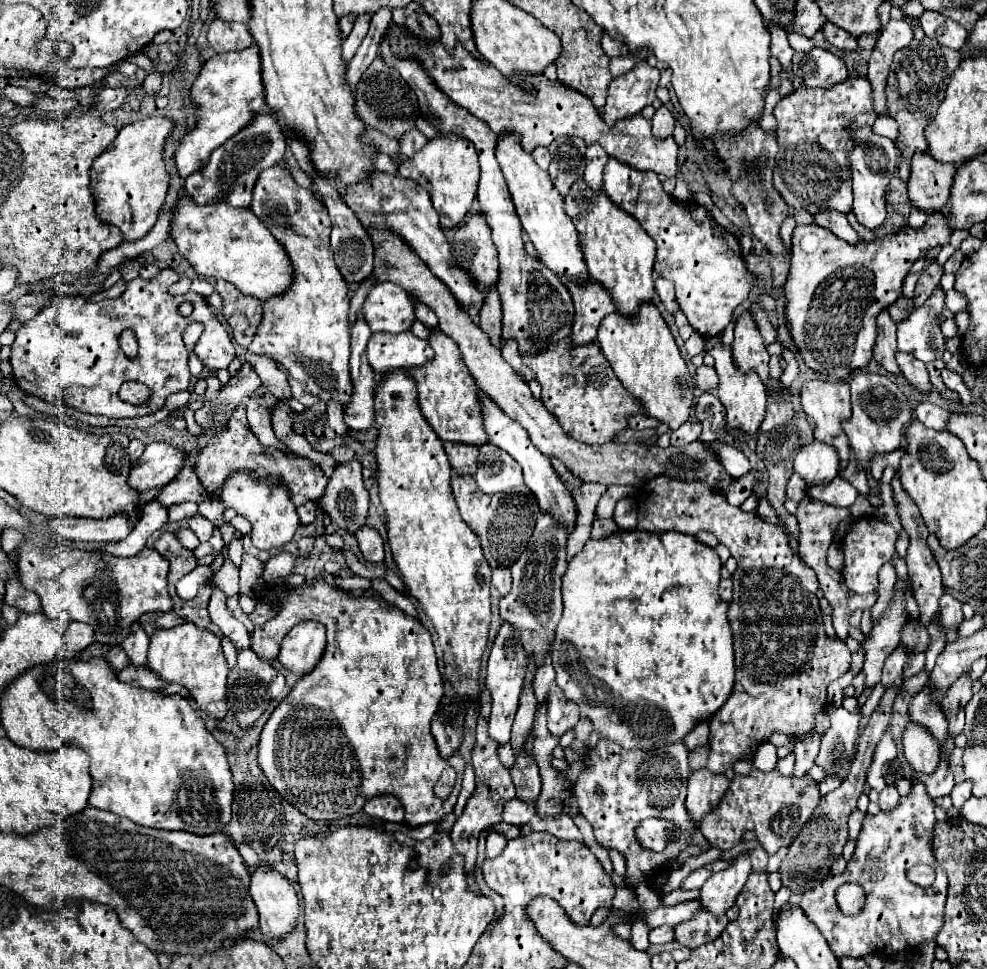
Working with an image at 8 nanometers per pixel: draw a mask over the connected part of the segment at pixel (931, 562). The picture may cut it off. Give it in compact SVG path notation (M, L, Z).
M895 473L895 477L891 479L891 489L893 489L893 499L895 499L895 507L897 507L897 513L899 513L899 519L901 519L901 525L903 529L907 531L909 535L909 549L907 549L907 555L905 555L905 561L907 561L907 567L909 567L909 577L911 577L911 585L913 585L913 593L915 593L915 599L919 603L919 611L921 611L921 623L927 625L933 615L939 611L939 597L943 595L943 583L941 583L941 573L939 573L939 567L937 567L937 561L933 557L933 553L929 551L929 545L927 545L927 529L925 529L925 521L921 519L921 513L917 511L917 505L913 503L913 499L909 499L907 491L901 487L901 481Z

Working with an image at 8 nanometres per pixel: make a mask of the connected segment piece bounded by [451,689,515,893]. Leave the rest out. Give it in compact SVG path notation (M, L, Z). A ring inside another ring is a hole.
M483 689L481 691L481 715L479 715L479 721L477 721L477 743L475 743L475 749L473 749L473 769L475 769L477 785L475 785L475 791L469 797L463 813L459 815L459 819L455 821L455 825L451 829L451 839L457 847L457 851L461 855L465 855L465 871L467 871L467 877L469 877L469 889L475 891L475 893L479 891L479 887L473 881L473 867L475 867L475 859L477 859L477 837L485 827L501 823L501 811L503 811L505 803L515 797L511 773L501 763L501 759L497 755L497 741L489 739L487 719L489 719L489 691Z

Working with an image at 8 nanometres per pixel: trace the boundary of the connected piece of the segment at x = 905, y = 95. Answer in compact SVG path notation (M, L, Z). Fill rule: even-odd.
M923 37L923 39L913 39L909 47L903 47L897 51L893 63L891 63L891 73L887 79L885 95L887 95L887 107L889 115L897 119L899 123L899 137L897 137L897 147L901 149L901 165L899 165L899 177L907 181L909 177L909 161L915 151L925 151L925 135L923 129L927 123L935 117L935 111L939 103L943 101L949 77L953 75L955 67L961 63L963 55L959 51L941 47L937 41Z

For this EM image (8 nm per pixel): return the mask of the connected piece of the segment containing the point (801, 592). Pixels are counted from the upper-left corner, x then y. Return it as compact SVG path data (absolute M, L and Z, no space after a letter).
M659 475L659 485L653 483L649 485L649 501L645 501L645 507L641 509L641 513L637 513L639 517L639 523L637 523L637 529L643 529L643 531L653 531L653 533L663 533L663 531L679 531L679 533L687 533L687 535L695 535L697 531L705 529L705 531L711 531L717 535L717 539L731 551L731 555L737 559L737 573L733 573L733 601L729 605L729 623L731 623L731 629L733 629L733 637L735 637L735 667L737 667L737 677L735 677L735 685L733 685L733 691L729 695L729 699L723 703L723 707L709 719L709 727L711 727L711 753L709 753L709 763L707 763L707 769L711 769L713 773L725 773L725 769L729 767L729 763L749 751L755 751L759 743L767 741L769 735L773 731L779 731L779 733L785 733L789 737L803 737L807 735L809 731L813 731L815 727L815 715L825 711L827 707L827 685L835 679L839 679L851 665L851 651L847 649L845 643L839 643L837 639L829 639L825 635L825 629L823 629L823 619L821 619L821 611L819 611L819 599L815 597L817 589L819 589L819 581L817 581L817 575L811 567L805 567L805 563L789 549L787 545L787 537L783 535L783 531L777 527L777 525L771 525L771 523L765 523L757 513L745 513L741 511L739 507L733 507L727 503L727 497L717 491L715 487L709 487L707 483L701 483L701 481L677 481L677 479L669 479L667 475Z

